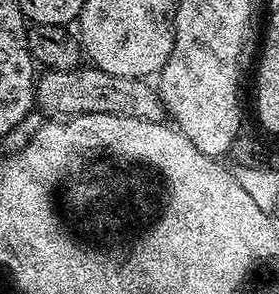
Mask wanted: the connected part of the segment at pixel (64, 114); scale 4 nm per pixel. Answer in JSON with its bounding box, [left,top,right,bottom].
[35,66,167,124]

